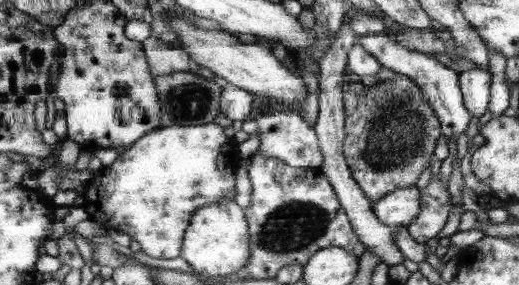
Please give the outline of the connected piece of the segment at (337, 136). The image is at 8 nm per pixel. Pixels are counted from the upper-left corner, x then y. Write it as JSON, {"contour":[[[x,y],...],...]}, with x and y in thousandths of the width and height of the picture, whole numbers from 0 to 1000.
{"contour":[[[659,74],[657,102],[649,109],[640,161],[632,165],[632,175],[626,179],[615,211],[615,235],[609,246],[615,277],[613,305],[617,309],[613,326],[615,393],[609,435],[601,446],[611,470],[617,526],[622,537],[622,582],[615,586],[613,596],[634,625],[657,726],[667,740],[684,818],[703,867],[719,877],[721,891],[730,898],[748,933],[757,933],[775,923],[780,909],[775,881],[759,853],[757,804],[738,789],[721,758],[719,712],[684,635],[661,540],[667,477],[667,460],[663,456],[667,404],[663,393],[665,323],[661,319],[661,291],[665,291],[665,270],[674,260],[669,235],[671,179],[690,151],[692,133],[680,112],[680,102],[672,102],[672,81]]]}

